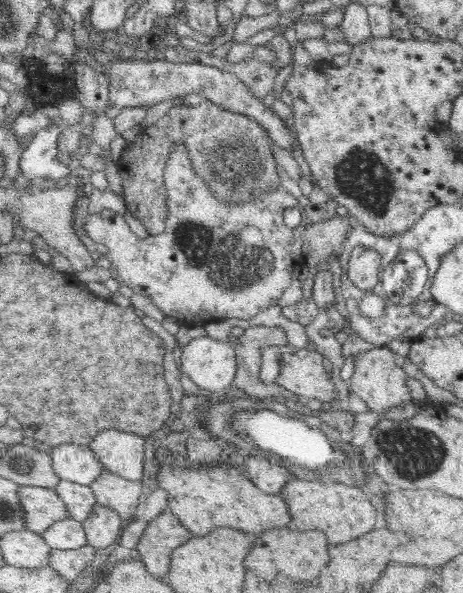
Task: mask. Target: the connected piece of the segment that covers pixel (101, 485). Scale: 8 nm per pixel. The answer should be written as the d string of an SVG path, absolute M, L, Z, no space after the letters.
M104 469L89 486L97 504L116 511L122 520L134 519L140 506L142 482L134 482Z

